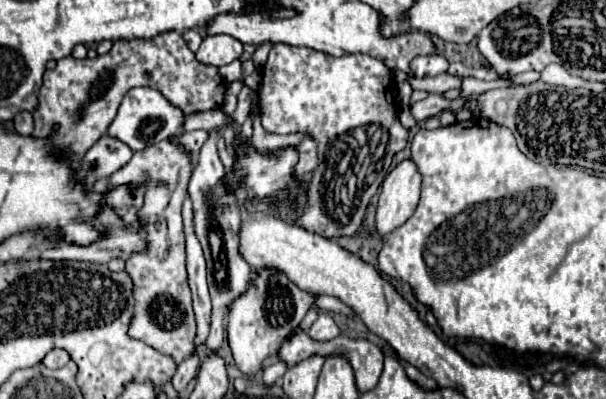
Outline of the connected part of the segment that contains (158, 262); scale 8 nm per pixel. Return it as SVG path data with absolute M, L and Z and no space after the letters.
M170 140L154 144L142 152L134 152L132 160L114 172L106 184L108 190L120 186L144 186L144 206L138 210L140 232L146 236L148 248L132 252L128 258L128 274L136 284L136 316L132 318L128 334L138 338L160 352L168 352L176 362L188 358L194 350L196 322L192 312L192 298L186 282L184 264L184 232L182 232L182 200L186 196L188 180L192 174L190 156L184 154Z

